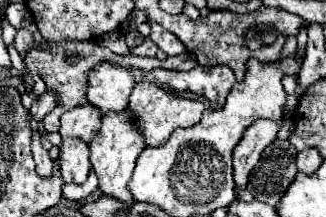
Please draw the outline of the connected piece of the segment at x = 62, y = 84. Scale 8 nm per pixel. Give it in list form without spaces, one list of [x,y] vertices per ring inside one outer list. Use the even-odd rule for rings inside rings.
[[[58,41],[58,43],[34,43],[26,57],[24,63],[28,67],[28,71],[36,73],[50,91],[54,91],[58,95],[58,103],[56,107],[44,117],[44,129],[46,131],[58,131],[60,127],[60,115],[64,111],[70,111],[70,107],[82,105],[86,103],[86,89],[88,89],[88,73],[90,69],[96,67],[96,63],[100,61],[112,61],[112,63],[122,63],[128,69],[142,69],[142,71],[152,71],[154,67],[162,67],[162,69],[174,69],[174,71],[190,71],[192,67],[196,67],[198,63],[194,63],[194,57],[182,53],[178,57],[168,57],[164,61],[158,61],[156,57],[136,57],[136,55],[114,55],[110,49],[98,45],[96,41]]]

